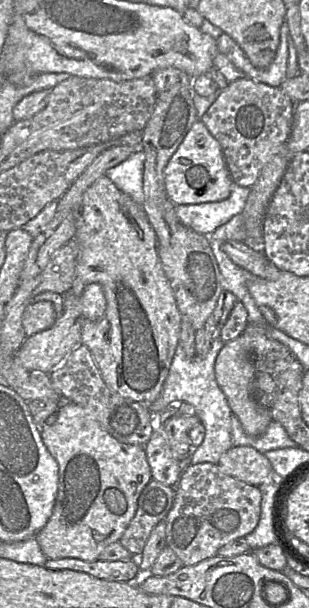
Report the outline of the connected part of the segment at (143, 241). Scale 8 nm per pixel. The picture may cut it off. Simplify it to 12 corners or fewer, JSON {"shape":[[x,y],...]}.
{"shape":[[109,178],[84,193],[79,297],[107,303],[81,342],[148,407],[182,321],[142,208]]}

